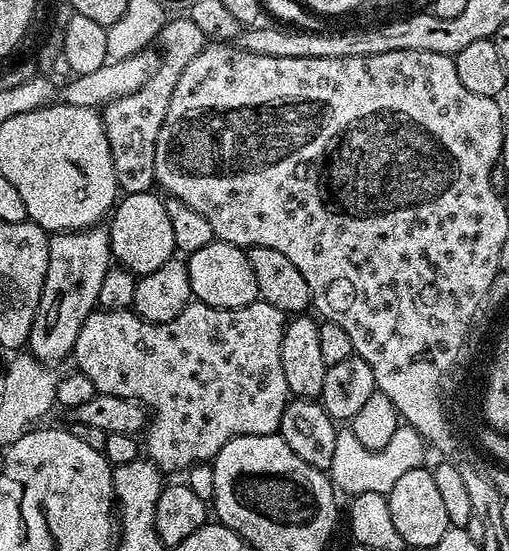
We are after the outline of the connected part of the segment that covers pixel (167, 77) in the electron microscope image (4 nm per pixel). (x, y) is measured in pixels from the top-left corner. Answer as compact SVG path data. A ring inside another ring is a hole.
M187 18L169 19L161 30L159 43L164 43L162 66L158 67L145 85L129 96L112 100L103 105L102 119L106 138L110 142L110 154L114 162L116 186L121 193L138 194L151 192L156 184L154 174L154 146L158 142L158 130L162 130L166 90L171 90L178 82L179 71L201 52L206 43L204 35Z

